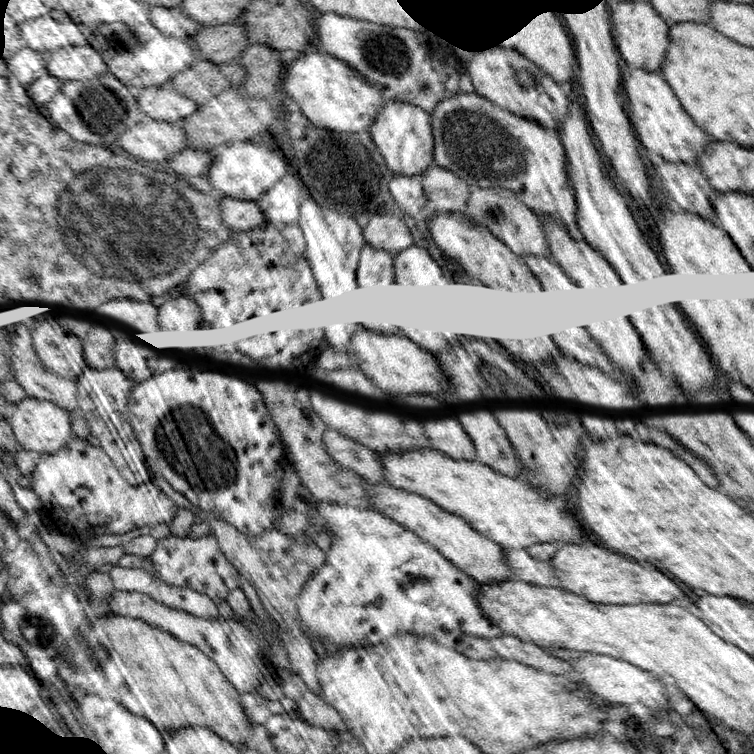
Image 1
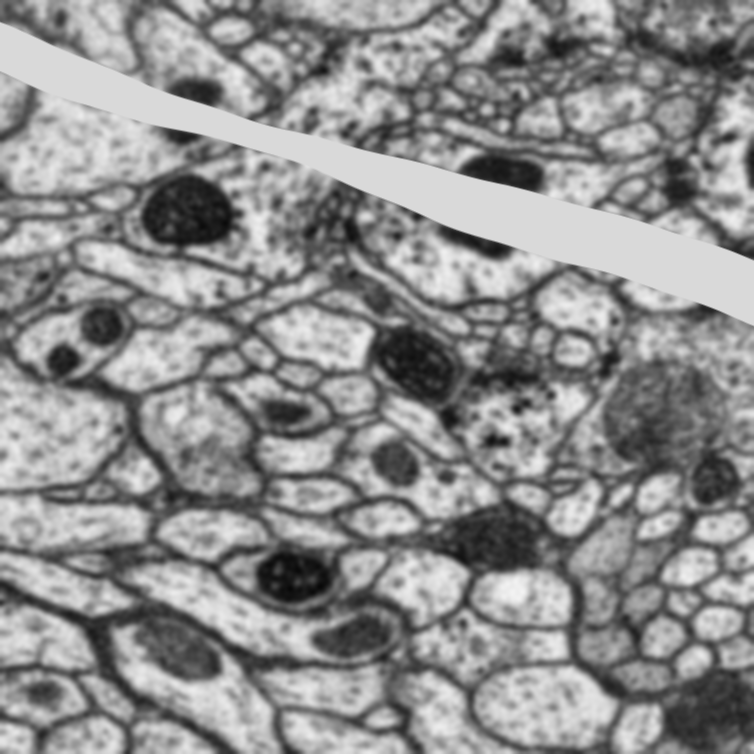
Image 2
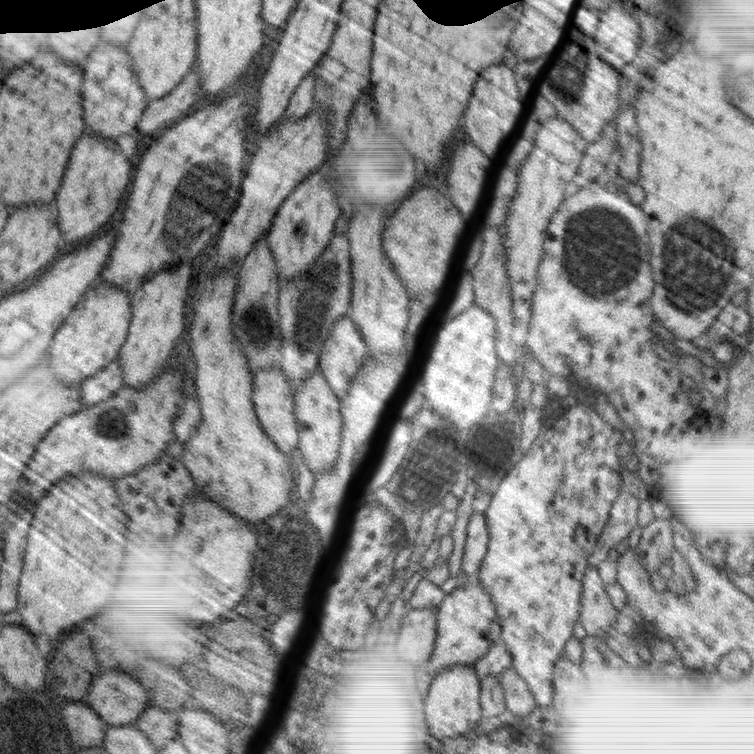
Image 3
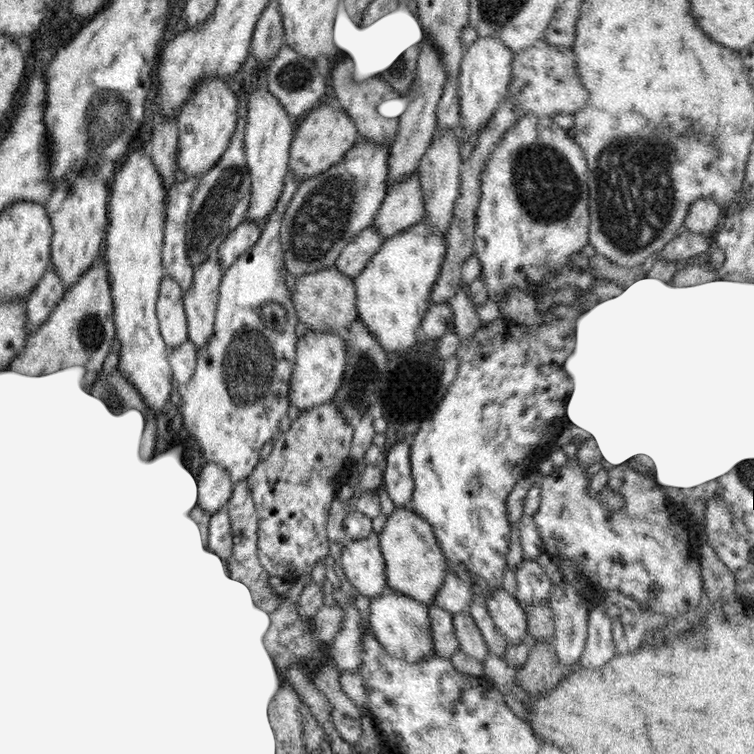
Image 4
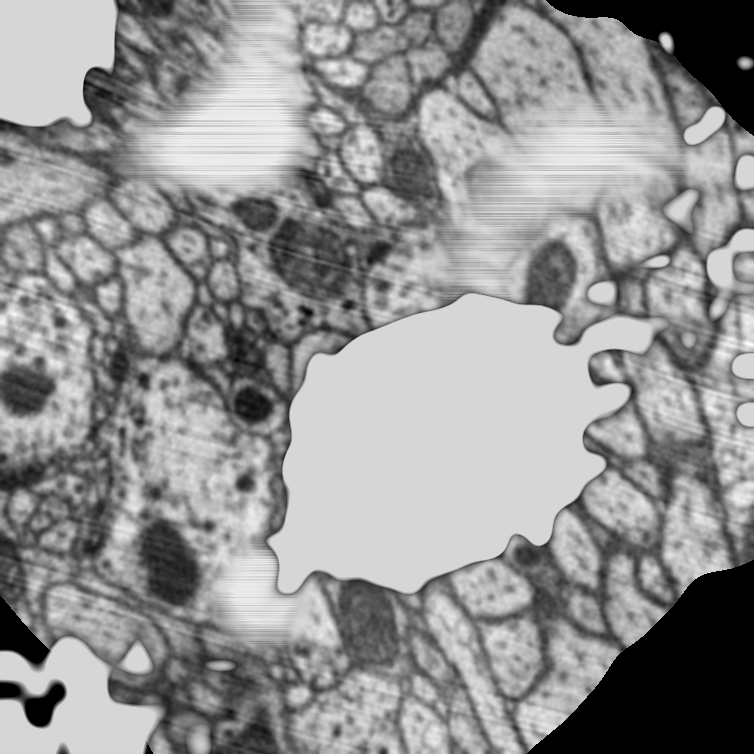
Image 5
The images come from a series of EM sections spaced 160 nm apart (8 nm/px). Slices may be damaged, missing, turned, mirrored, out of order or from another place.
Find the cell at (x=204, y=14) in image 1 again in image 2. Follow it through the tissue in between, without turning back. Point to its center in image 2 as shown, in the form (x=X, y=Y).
(x=663, y=636)

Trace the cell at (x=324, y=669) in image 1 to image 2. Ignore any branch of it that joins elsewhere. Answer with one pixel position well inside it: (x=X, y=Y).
(x=189, y=87)

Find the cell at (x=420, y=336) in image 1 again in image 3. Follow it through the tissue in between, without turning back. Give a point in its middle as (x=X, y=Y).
(x=345, y=349)

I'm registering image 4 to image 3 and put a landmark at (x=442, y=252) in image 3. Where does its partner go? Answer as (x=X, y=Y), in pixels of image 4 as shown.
(x=321, y=163)

